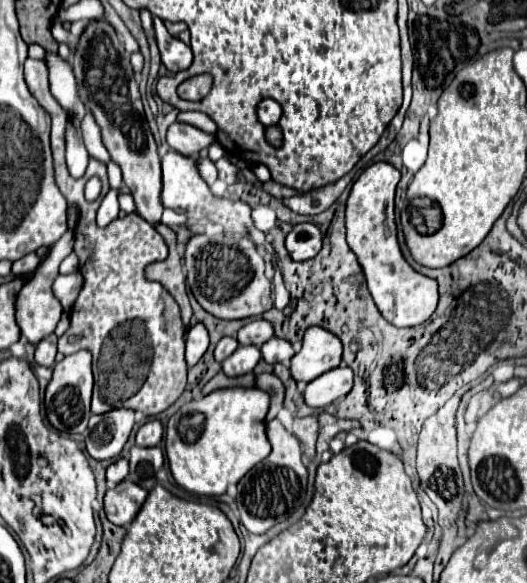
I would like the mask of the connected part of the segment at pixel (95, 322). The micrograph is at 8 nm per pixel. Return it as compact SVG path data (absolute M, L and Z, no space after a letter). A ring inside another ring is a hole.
M27 59L25 61L25 81L29 85L31 95L51 115L51 121L53 121L51 149L53 149L53 159L55 159L57 185L59 185L61 193L65 195L67 203L73 203L79 207L79 221L75 227L73 251L79 257L83 289L75 301L75 311L71 311L69 329L59 339L59 351L63 355L71 355L81 349L91 351L93 353L95 389L103 391L105 397L107 395L129 397L129 399L107 399L105 401L103 395L97 395L95 403L93 403L93 413L105 413L111 407L121 405L121 407L131 407L135 411L141 411L143 415L157 415L157 413L165 411L169 405L173 405L181 397L181 393L185 391L185 385L187 385L185 339L183 339L183 323L181 323L181 315L179 315L179 305L169 295L169 291L165 291L165 287L161 287L161 283L149 281L145 277L145 267L153 261L167 259L169 249L167 249L163 237L155 231L155 227L149 225L143 217L133 215L133 217L125 217L125 219L115 219L105 229L97 227L95 213L97 213L103 197L110 190L107 165L103 161L97 161L95 157L91 157L83 177L75 179L69 175L67 165L65 165L65 127L69 121L69 113L59 105L59 101L49 91L47 65L43 61ZM89 171L95 171L102 181L101 195L95 203L87 203L83 197L83 187L89 179ZM69 335L79 335L81 339L77 343L69 343L67 341ZM107 337L113 337L113 351L107 351L107 357L103 357L101 349L103 349L103 343L107 341Z

